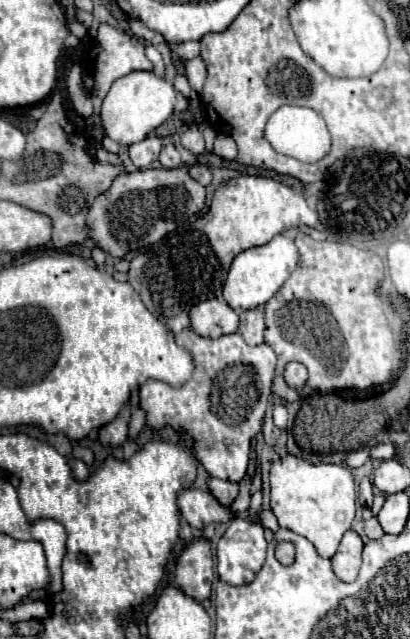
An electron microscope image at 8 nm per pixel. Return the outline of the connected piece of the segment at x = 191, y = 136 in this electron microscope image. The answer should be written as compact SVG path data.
M195 124L181 136L181 146L187 148L189 152L195 152L195 154L203 154L205 152L203 134L199 132L199 128Z

